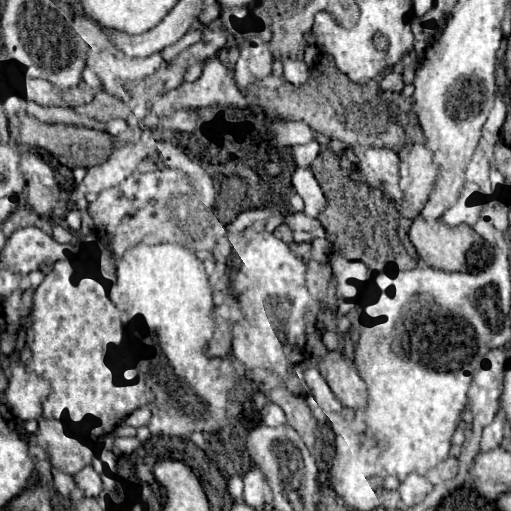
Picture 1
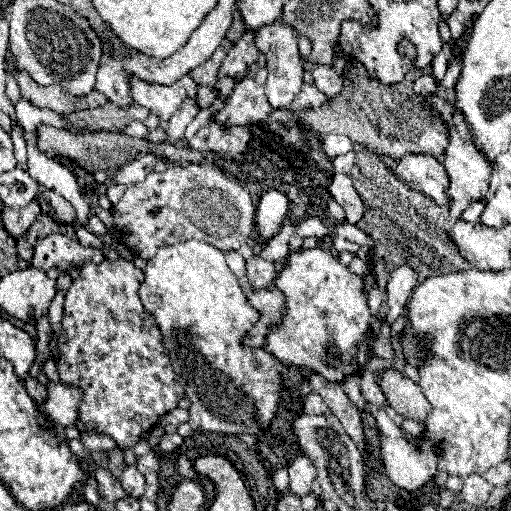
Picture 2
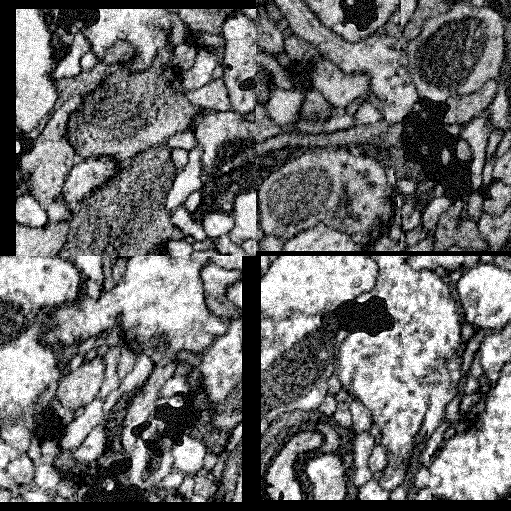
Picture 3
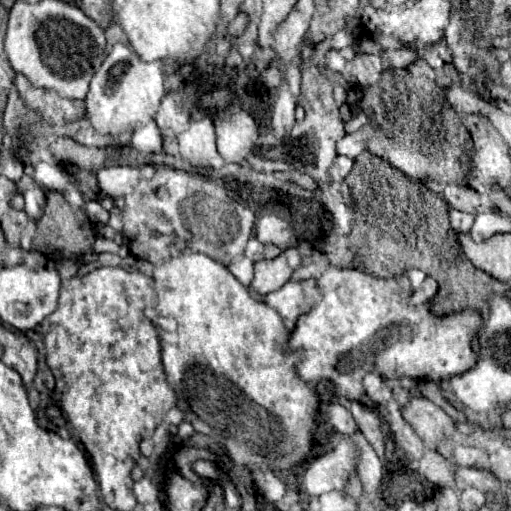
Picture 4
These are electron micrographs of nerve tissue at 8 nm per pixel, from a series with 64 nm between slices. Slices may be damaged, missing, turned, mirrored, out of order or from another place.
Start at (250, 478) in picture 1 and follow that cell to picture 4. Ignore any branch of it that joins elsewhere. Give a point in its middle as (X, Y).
(333, 472)

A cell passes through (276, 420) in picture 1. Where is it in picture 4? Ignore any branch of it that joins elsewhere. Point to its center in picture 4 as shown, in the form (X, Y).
(341, 418)

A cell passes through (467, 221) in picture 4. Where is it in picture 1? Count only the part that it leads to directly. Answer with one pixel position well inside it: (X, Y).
(454, 93)

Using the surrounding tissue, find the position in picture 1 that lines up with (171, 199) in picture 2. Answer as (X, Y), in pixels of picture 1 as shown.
(149, 202)

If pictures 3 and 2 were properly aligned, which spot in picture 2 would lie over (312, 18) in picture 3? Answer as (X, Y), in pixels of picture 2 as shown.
(197, 35)

